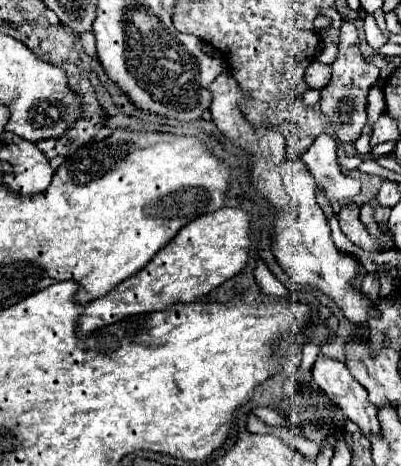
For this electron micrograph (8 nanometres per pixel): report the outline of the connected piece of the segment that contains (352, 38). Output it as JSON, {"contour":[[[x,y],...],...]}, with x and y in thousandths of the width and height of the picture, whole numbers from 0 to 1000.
{"contour":[[[853,43],[843,77],[843,120],[828,137],[828,167],[798,193],[798,236],[813,253],[828,258],[828,275],[848,305],[888,305],[908,266],[913,266],[913,227],[918,197],[943,172],[943,146],[913,133],[898,116],[898,82],[888,52],[878,43]]]}

